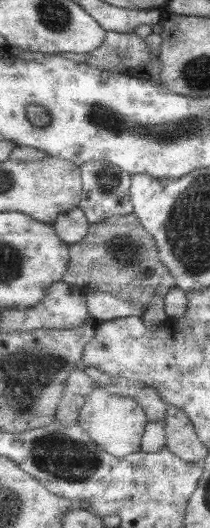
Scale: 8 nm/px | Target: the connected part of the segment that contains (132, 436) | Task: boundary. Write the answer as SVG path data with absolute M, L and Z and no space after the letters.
M94 388L87 395L77 423L98 449L118 459L141 450L142 435L148 428L148 419L136 399L112 395L104 388Z

